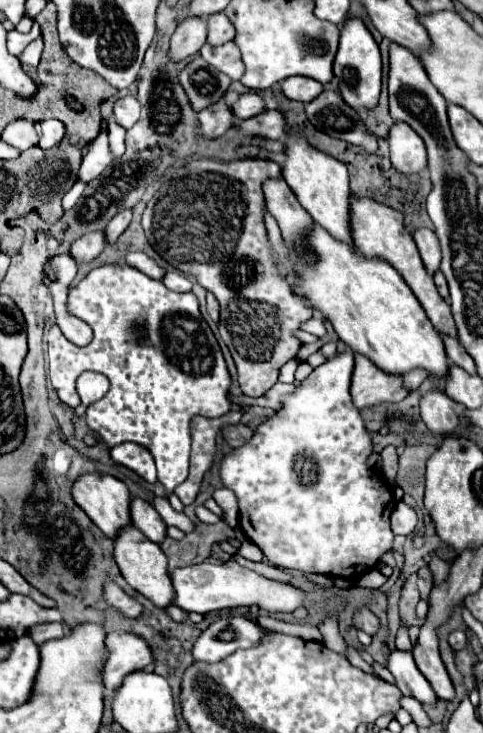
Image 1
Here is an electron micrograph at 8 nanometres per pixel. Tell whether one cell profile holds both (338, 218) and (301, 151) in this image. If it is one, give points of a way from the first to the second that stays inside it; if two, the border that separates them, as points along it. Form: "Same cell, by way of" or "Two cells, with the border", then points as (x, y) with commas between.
Same cell, by way of (337, 217), (323, 184)

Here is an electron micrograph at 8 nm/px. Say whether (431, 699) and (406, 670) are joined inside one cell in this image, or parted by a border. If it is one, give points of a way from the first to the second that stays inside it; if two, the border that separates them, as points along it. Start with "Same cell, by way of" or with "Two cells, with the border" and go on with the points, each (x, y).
Same cell, by way of (417, 683)

